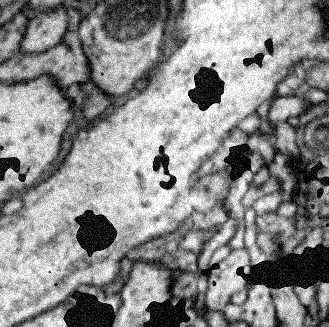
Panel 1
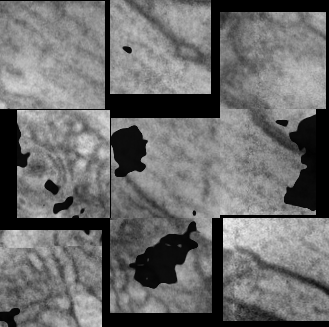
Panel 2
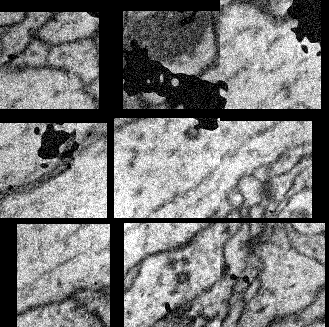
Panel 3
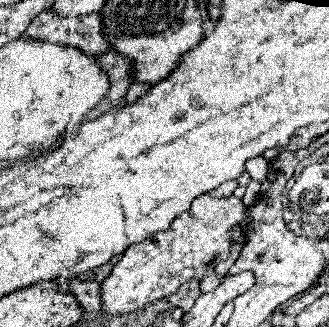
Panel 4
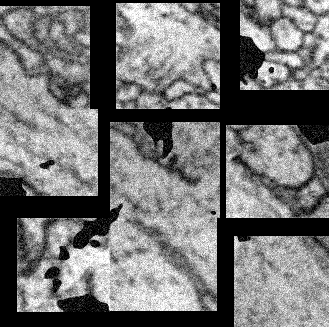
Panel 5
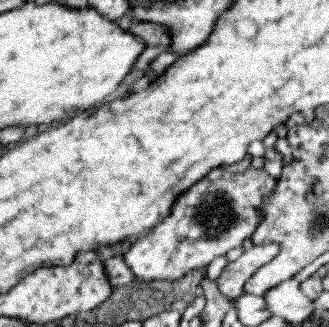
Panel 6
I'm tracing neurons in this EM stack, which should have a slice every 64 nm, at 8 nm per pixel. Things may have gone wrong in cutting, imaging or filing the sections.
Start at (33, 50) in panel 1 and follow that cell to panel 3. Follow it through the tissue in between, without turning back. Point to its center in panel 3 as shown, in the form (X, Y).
(73, 25)

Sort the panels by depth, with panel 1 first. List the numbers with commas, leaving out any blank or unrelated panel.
1, 2, 3, 4, 5, 6

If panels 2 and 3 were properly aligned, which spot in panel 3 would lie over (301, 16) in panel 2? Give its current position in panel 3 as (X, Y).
(28, 43)

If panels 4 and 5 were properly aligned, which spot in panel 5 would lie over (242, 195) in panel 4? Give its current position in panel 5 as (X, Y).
(134, 103)

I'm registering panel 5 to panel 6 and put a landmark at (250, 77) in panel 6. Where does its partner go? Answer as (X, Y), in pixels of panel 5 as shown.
(31, 115)

